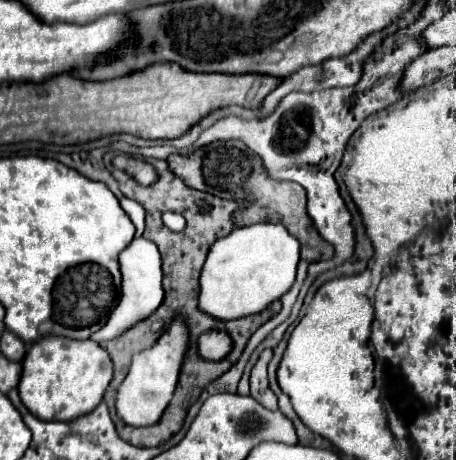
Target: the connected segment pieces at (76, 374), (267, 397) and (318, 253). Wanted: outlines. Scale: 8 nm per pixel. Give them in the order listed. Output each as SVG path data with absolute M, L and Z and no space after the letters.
M46 336L44 340L36 340L22 358L22 376L18 382L18 392L26 408L40 416L40 420L74 420L84 412L90 412L100 404L108 384L112 380L112 360L94 340L68 340L64 336Z
M266 348L262 352L262 356L258 358L258 362L252 368L250 374L250 396L254 400L258 400L262 406L266 406L268 410L278 410L278 400L274 396L274 392L268 386L268 378L266 378L266 366L272 358L272 350Z
M228 140L228 142L212 142L208 146L202 146L194 150L190 156L180 156L172 154L168 156L168 164L176 176L186 180L188 186L210 192L216 196L224 196L230 200L244 200L252 198L254 204L236 212L236 224L238 226L248 226L256 222L282 222L292 236L300 242L300 256L306 262L318 262L318 260L328 260L334 256L332 244L328 244L318 230L314 228L310 216L306 214L306 190L300 188L296 182L286 182L286 180L274 180L268 176L264 170L264 164L260 156L256 156L252 150L248 150L242 142L238 140Z

